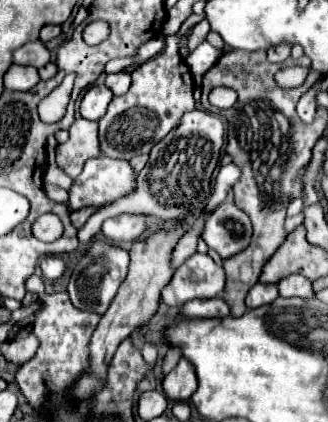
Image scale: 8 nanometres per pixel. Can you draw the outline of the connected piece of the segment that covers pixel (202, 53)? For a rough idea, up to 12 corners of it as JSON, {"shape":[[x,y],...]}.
{"shape":[[205,39],[185,59],[191,73],[203,75],[223,51]]}

